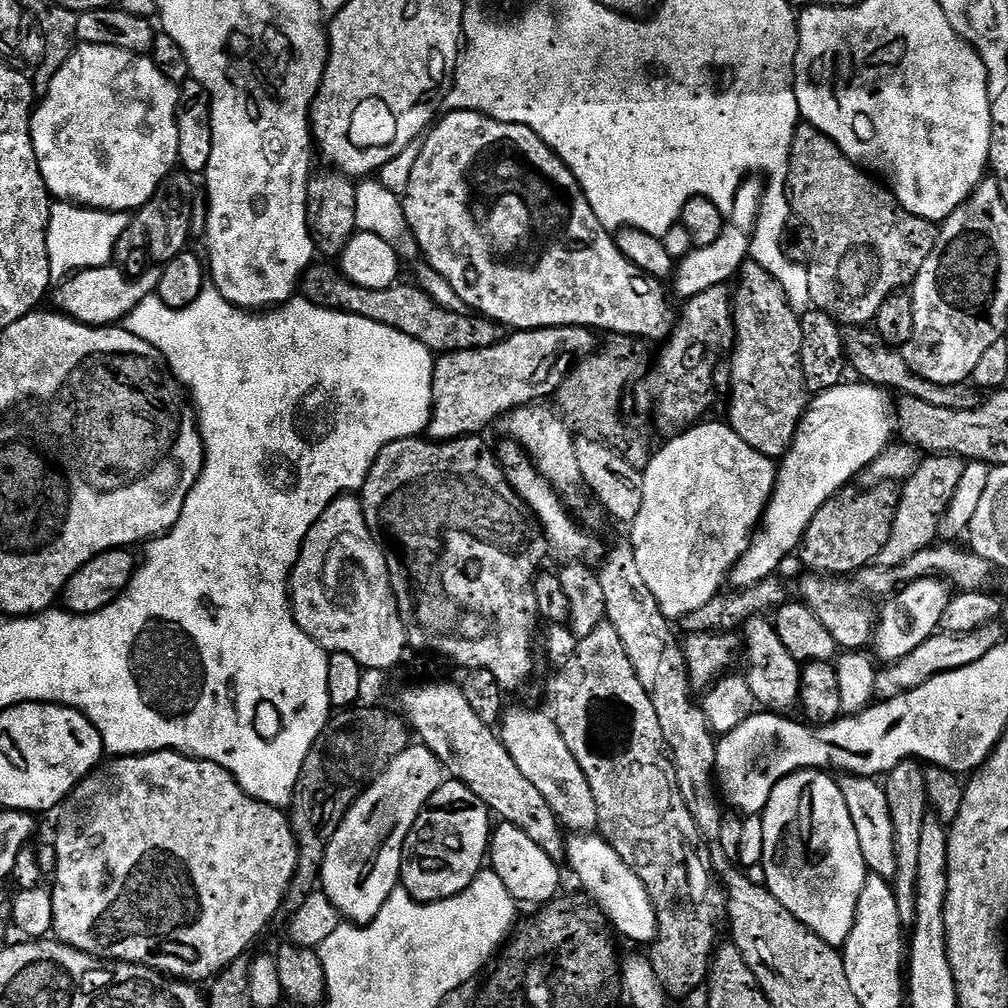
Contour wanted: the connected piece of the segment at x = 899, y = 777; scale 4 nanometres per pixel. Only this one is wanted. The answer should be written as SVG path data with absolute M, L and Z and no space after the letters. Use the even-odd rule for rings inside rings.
M909 758L888 772L882 784L888 813L891 816L892 834L896 840L897 858L896 874L892 877L893 892L898 904L900 922L904 926L913 925L917 914L918 845L921 841L922 826L928 814L924 773L923 767Z

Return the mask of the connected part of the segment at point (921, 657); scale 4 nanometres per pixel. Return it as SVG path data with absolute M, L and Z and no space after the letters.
M993 622L961 636L947 634L931 636L926 642L922 642L922 646L918 646L918 650L914 650L914 654L896 660L877 671L874 682L875 699L877 701L889 700L898 694L909 692L930 682L930 678L934 678L938 674L946 674L950 670L958 670L962 666L970 666L974 662L978 662L978 658L984 658L994 646L998 646L1006 638L1002 625L1003 623Z

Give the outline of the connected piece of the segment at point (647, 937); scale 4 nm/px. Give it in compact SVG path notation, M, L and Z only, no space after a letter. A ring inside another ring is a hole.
M576 834L571 838L573 840L568 844L568 864L576 871L581 886L593 896L591 899L610 921L611 927L636 944L651 945L656 939L658 922L656 908L652 899L648 897L646 886L642 886L642 882L630 870L630 866L624 864L622 857L604 841L603 836Z

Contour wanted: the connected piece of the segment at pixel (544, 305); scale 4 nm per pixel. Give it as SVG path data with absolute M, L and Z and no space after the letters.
M448 110L427 129L420 153L415 153L406 190L402 197L404 221L410 229L411 239L416 239L422 255L428 264L452 287L452 292L465 304L465 309L487 318L497 325L505 324L508 330L529 332L535 328L591 328L597 333L615 334L618 336L660 336L665 335L664 323L668 320L668 304L664 301L663 292L656 286L657 281L640 271L636 263L627 260L620 253L613 233L598 222L590 202L586 202L584 191L574 178L572 171L530 130L521 124L507 124L501 120L492 120L482 112L462 112Z

